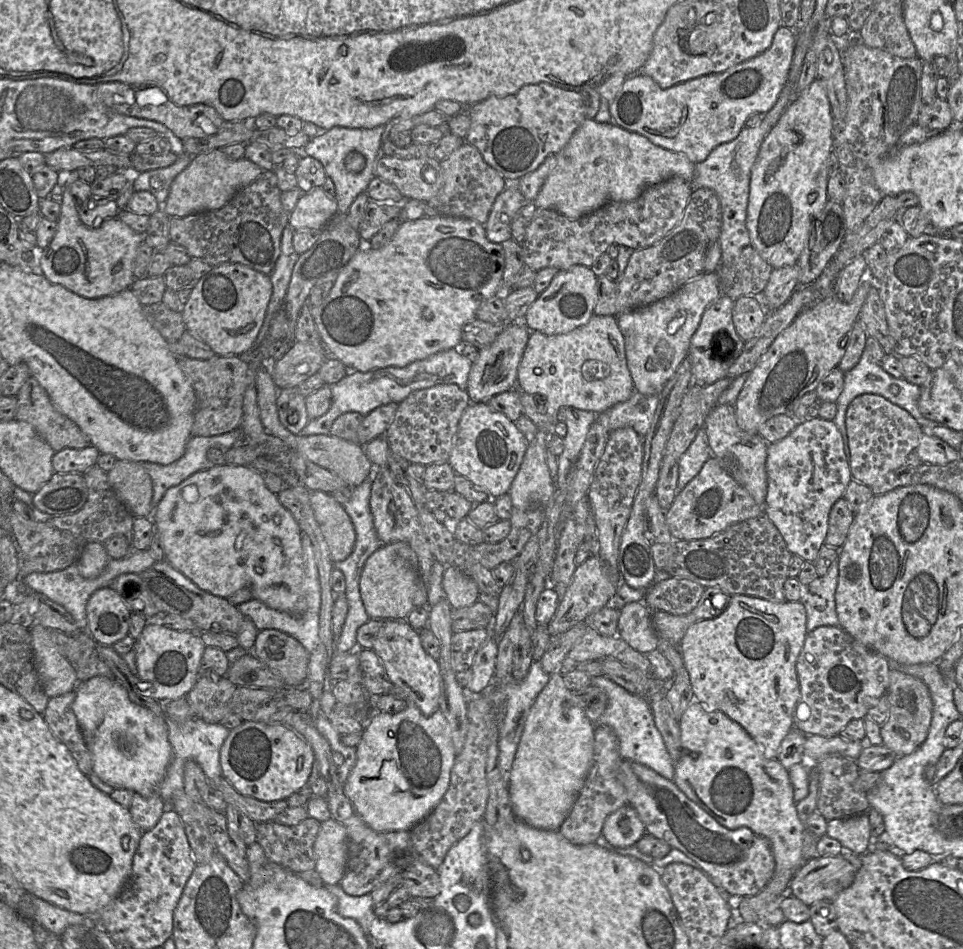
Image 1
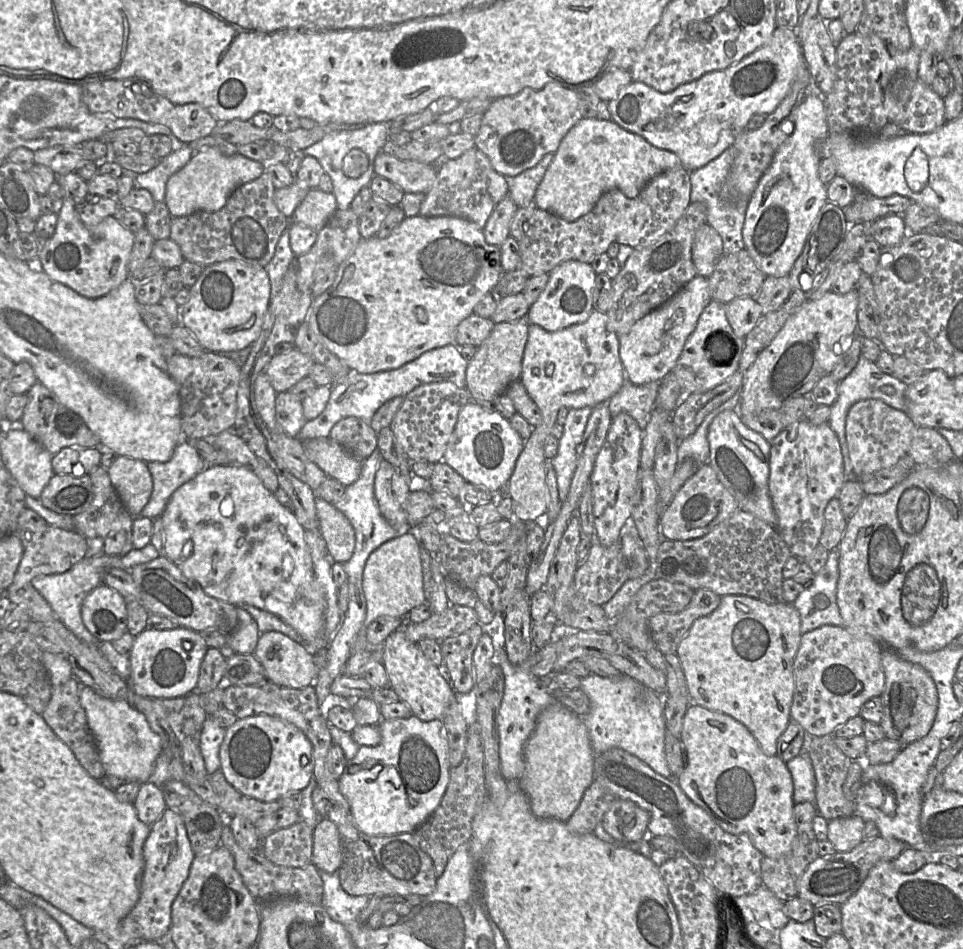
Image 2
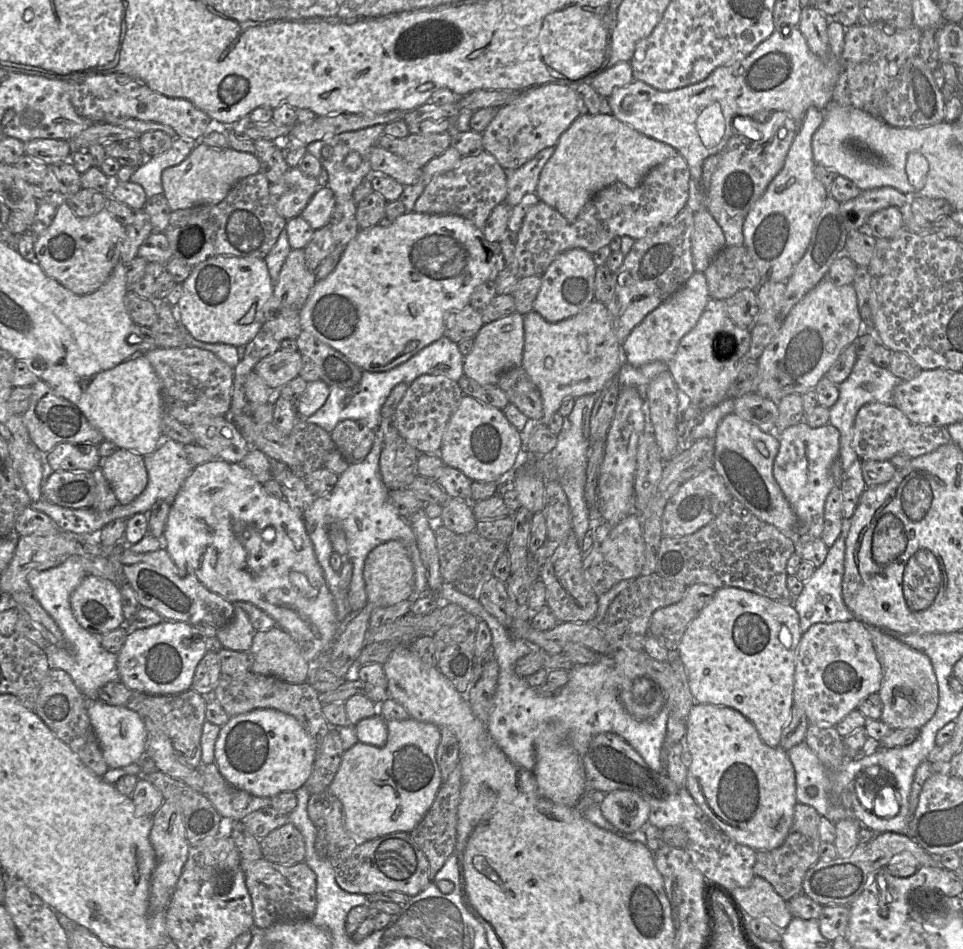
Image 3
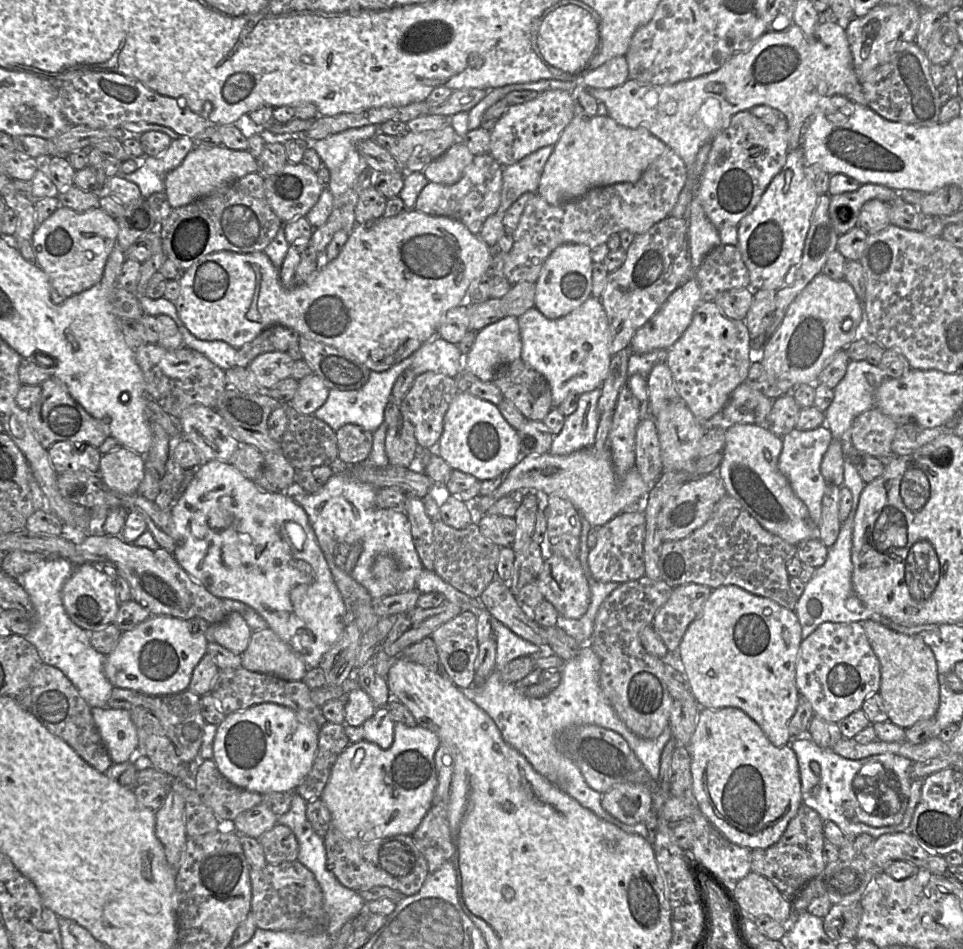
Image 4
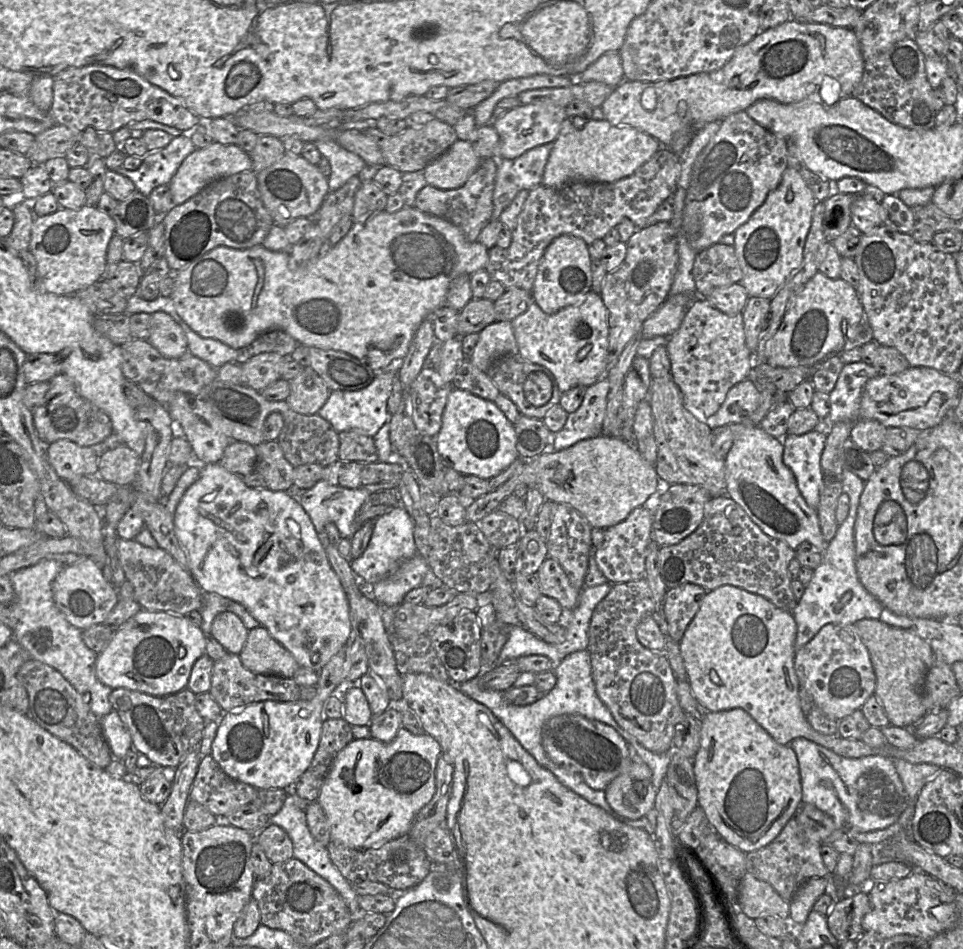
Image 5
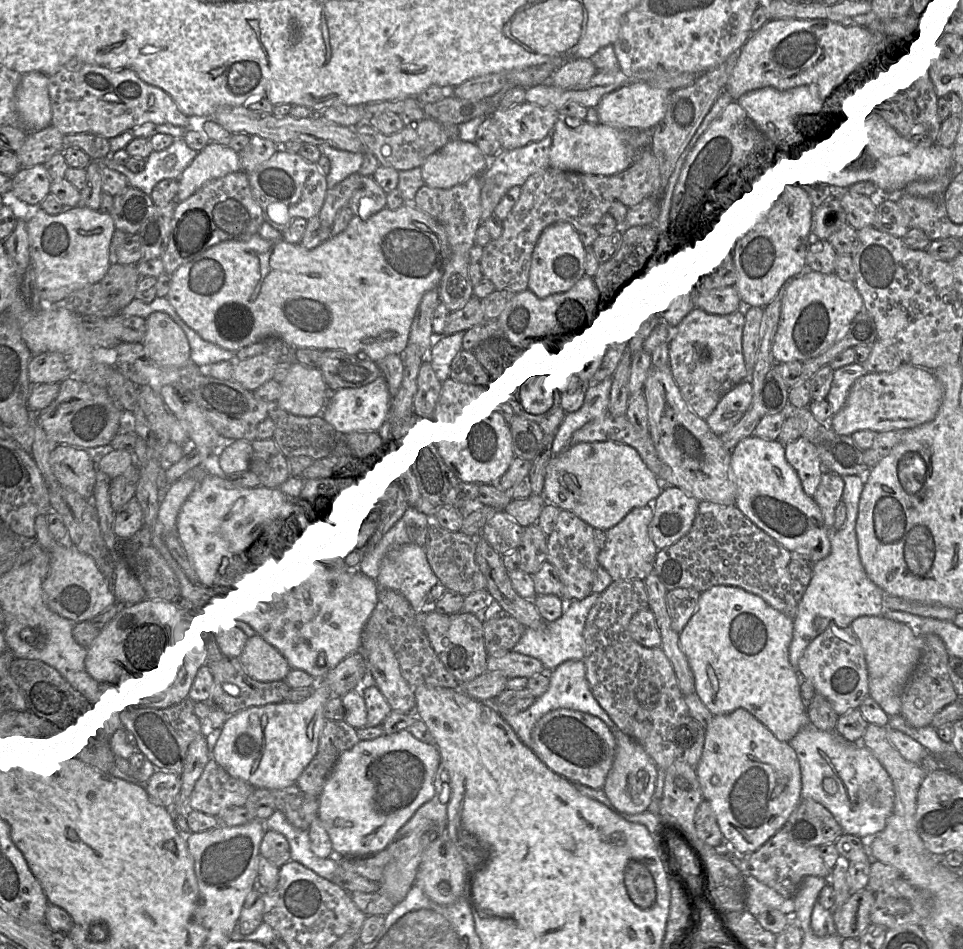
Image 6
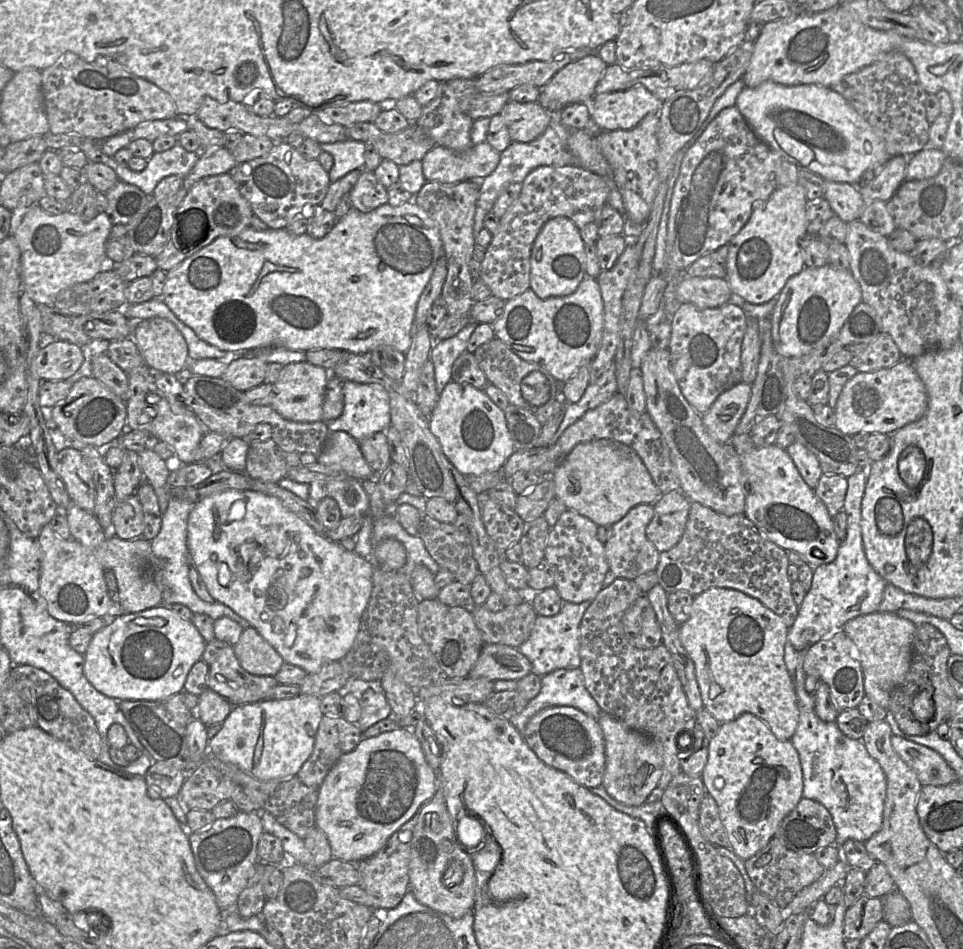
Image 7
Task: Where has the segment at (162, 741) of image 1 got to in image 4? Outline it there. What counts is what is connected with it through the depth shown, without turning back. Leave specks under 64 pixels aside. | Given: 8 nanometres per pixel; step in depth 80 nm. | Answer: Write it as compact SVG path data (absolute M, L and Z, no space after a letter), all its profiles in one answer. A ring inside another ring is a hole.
M92 707L91 714L112 763L132 760L138 753L138 735L128 711Z

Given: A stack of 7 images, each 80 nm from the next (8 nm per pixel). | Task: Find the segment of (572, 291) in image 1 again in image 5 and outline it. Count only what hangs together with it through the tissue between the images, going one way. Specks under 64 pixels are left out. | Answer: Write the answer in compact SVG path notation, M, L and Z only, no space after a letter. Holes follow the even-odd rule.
M570 234L556 237L546 248L532 288L532 299L546 314L581 303L591 291L591 257L587 243Z

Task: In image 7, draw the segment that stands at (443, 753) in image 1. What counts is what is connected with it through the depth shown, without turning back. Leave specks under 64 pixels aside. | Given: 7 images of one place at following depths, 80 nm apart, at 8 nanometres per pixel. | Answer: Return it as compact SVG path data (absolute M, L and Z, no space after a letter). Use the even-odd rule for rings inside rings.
M399 727L375 737L362 738L353 751L338 759L318 788L316 826L325 833L333 858L358 863L376 854L436 791L437 773L427 763L420 742L411 729Z

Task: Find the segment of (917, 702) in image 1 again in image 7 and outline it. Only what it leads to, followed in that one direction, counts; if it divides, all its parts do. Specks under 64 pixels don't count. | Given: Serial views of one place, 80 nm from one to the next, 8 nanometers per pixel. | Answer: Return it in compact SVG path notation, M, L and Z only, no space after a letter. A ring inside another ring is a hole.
M874 612L848 621L843 632L858 650L864 675L865 696L888 709L892 691L904 681L909 671L916 626L894 612Z

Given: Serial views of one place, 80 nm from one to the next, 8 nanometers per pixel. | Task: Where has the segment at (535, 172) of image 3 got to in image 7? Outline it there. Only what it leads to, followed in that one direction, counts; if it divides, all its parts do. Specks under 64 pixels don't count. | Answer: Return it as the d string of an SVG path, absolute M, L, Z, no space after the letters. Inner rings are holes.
M550 125L540 136L530 142L512 142L501 152L497 168L490 175L479 181L480 194L477 200L473 227L475 239L484 228L485 216L492 211L496 199L509 185L512 183L522 183L525 177L537 167L567 165L578 165L577 158L569 151L566 143L556 132L556 129Z

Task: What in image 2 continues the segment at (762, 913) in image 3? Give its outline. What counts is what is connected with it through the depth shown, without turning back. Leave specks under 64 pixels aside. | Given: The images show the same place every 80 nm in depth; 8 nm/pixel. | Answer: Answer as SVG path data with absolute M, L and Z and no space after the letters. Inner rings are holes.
M763 884L754 893L743 895L743 898L756 922L767 919L774 928L782 929L790 920L784 902Z

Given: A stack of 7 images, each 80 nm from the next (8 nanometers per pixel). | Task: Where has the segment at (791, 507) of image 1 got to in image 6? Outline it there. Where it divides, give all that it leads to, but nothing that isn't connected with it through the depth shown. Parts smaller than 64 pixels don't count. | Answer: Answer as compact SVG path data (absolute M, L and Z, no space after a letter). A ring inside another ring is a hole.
M801 436L785 444L785 457L796 471L805 494L813 497L825 472L816 447Z

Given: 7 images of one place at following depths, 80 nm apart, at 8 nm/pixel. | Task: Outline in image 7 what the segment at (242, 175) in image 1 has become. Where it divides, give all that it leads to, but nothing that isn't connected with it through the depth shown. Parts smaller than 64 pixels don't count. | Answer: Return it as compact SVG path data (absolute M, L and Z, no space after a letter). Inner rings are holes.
M224 146L202 149L192 170L184 177L182 187L190 189L200 179L228 173L237 162Z

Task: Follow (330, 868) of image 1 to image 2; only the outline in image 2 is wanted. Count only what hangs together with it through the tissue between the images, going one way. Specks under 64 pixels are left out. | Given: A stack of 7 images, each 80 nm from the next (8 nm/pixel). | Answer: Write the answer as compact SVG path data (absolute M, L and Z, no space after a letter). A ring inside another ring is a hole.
M329 819L319 820L313 832L313 865L326 873L337 873L342 862L340 836L337 826Z

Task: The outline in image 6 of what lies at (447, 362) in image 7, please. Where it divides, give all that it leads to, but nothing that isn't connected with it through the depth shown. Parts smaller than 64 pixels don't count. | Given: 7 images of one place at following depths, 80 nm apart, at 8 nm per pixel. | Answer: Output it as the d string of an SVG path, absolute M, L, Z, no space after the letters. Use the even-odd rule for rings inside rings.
M465 332L456 333L451 336L441 336L436 339L429 353L429 363L443 384L451 379L451 370L456 357L463 348L463 337Z

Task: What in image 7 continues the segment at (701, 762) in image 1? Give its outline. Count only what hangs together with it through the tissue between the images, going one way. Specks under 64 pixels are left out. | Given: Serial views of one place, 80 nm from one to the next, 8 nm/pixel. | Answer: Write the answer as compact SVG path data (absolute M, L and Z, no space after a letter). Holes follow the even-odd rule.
M749 712L720 724L718 733L708 742L708 757L701 779L718 805L730 848L742 860L751 858L767 845L782 820L803 797L803 772L798 751L790 740L779 740L762 719Z

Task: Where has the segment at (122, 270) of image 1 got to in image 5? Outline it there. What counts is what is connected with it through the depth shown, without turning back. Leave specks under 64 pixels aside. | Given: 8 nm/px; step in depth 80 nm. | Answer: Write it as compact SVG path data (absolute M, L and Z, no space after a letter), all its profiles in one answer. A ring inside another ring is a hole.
M96 206L76 210L62 208L45 216L35 216L29 251L36 259L36 280L55 295L74 295L100 280L106 270L107 250L115 234L114 219Z

